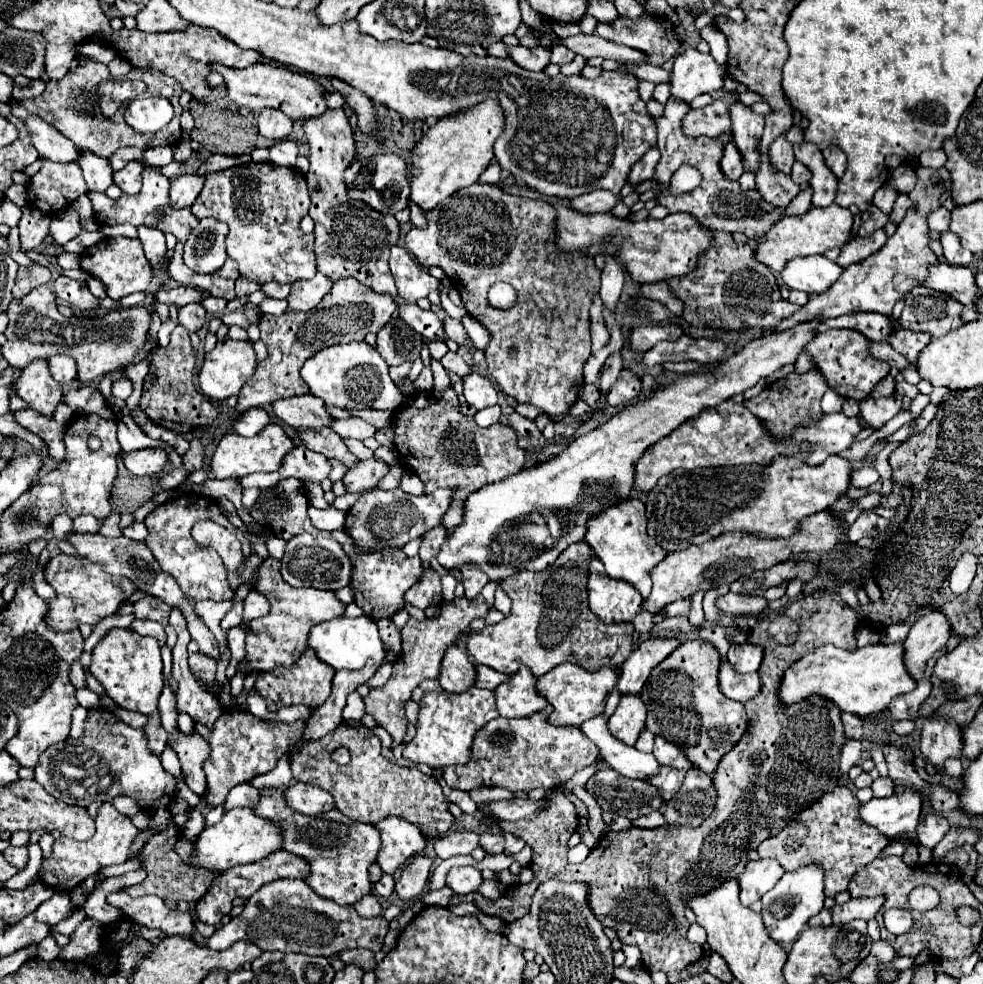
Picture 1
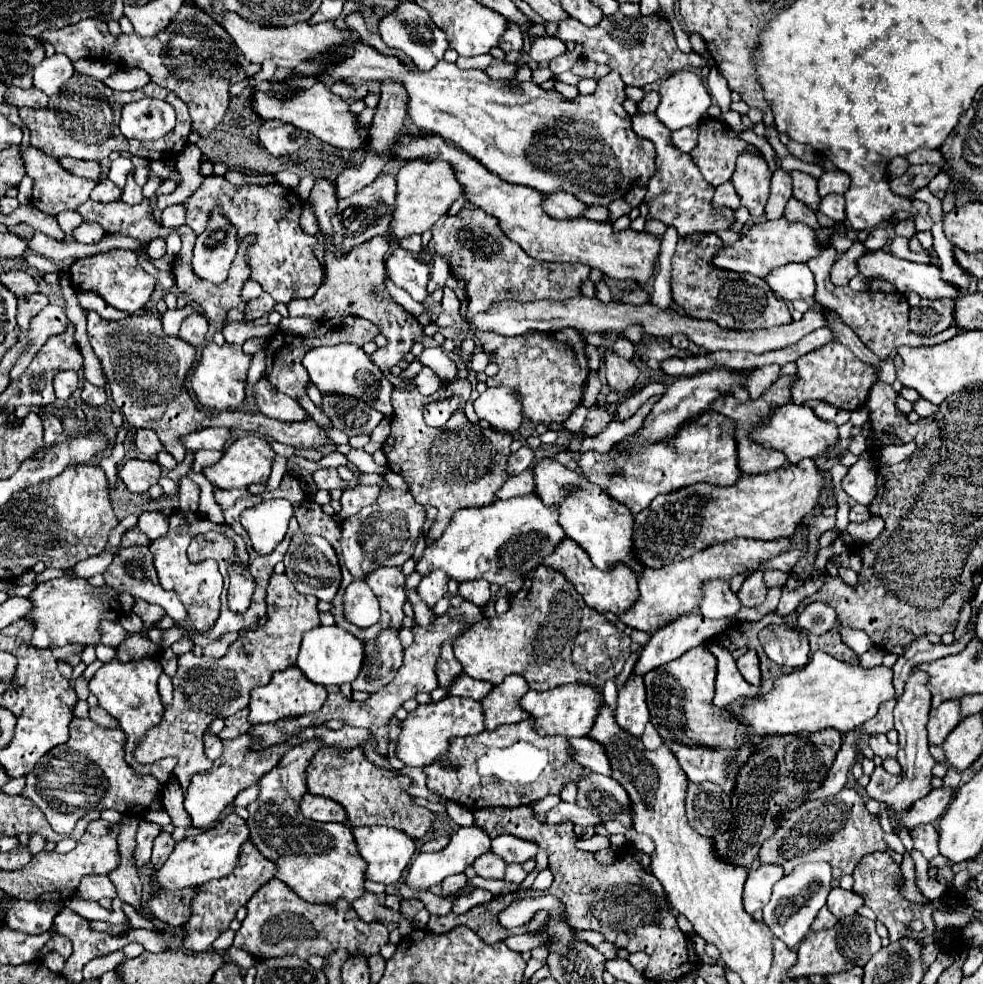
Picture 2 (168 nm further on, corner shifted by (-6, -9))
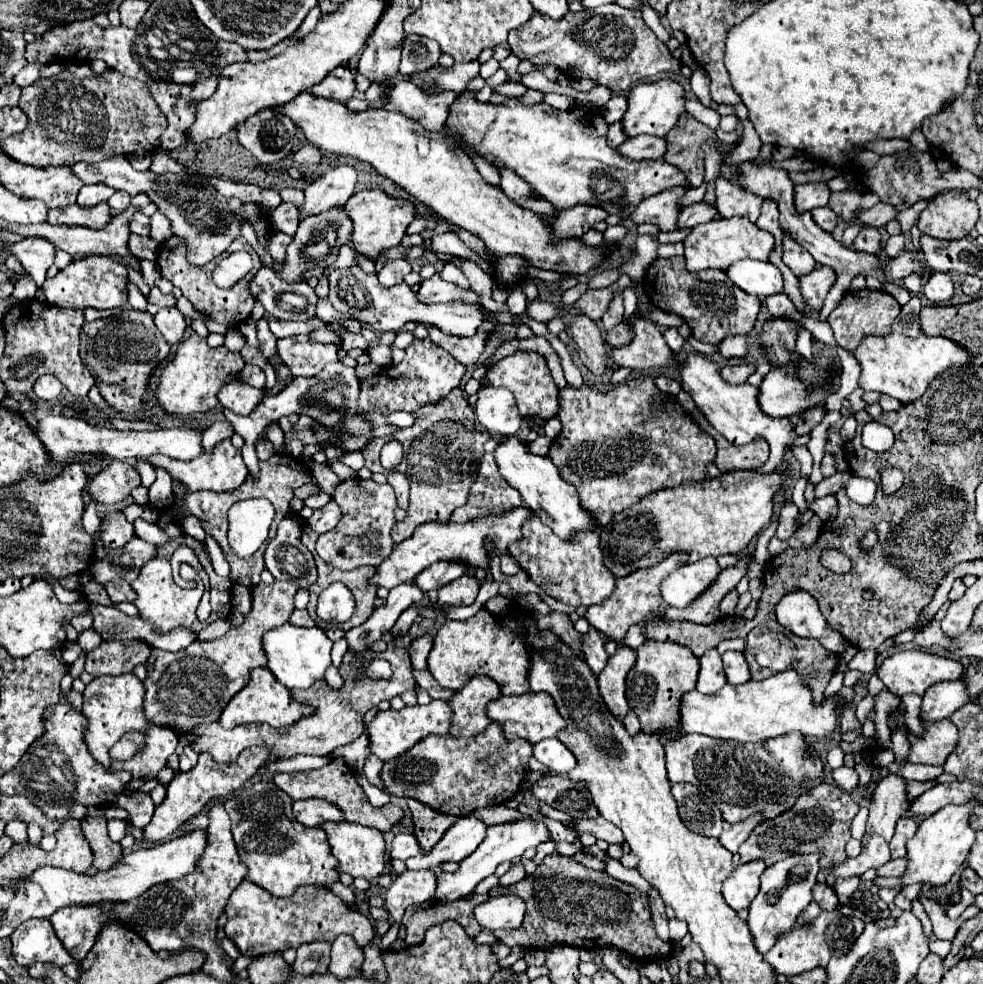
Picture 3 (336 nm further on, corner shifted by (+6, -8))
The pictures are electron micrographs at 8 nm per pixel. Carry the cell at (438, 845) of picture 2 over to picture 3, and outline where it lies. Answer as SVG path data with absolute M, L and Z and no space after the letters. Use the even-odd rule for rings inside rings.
M400 833L394 837L392 841L392 847L390 847L390 855L392 859L402 859L406 861L408 857L414 857L418 855L422 849L420 849L420 843L414 835L408 835L408 833Z

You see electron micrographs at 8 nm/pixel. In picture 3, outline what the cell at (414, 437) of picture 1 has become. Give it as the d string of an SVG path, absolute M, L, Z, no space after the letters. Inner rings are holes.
M460 387L452 389L442 401L430 405L418 407L414 415L414 425L406 429L398 429L392 435L384 435L378 439L372 439L364 447L364 459L366 467L372 473L382 473L380 465L380 449L390 439L396 439L404 445L404 459L400 463L400 471L410 481L410 507L406 513L406 519L402 523L394 525L394 543L402 543L404 539L410 539L414 529L422 523L434 521L434 519L450 519L454 509L462 507L468 501L470 487L478 479L478 463L484 455L484 443L492 439L490 433L482 433L476 427L464 427L468 423L462 423L462 405L468 405L466 395Z

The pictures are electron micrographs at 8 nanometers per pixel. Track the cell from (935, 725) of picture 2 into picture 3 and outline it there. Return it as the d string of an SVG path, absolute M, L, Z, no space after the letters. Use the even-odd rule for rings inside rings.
M936 683L926 689L920 707L920 719L924 723L936 723L950 717L958 707L966 703L966 683Z

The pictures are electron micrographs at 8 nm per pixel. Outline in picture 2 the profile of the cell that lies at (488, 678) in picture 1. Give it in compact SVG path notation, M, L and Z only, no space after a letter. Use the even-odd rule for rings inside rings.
M462 674L462 676L458 676L458 680L454 680L454 684L450 684L448 694L450 696L468 696L468 698L474 698L474 700L482 700L490 692L490 688L494 688L494 686Z

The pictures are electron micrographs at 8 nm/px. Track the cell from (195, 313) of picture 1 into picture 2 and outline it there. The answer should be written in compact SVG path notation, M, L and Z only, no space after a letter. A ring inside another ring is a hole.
M192 314L182 320L178 338L186 340L192 346L200 346L204 342L206 332L208 332L208 320L202 314Z

